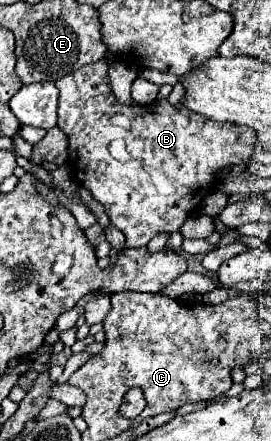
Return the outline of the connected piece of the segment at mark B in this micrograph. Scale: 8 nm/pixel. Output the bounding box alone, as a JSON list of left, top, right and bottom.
[57,59,255,247]

